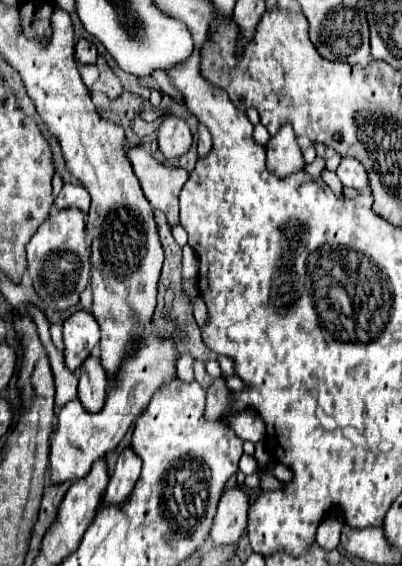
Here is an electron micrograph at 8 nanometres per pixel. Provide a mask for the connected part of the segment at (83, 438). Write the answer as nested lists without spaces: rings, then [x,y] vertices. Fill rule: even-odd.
[[[147,334],[145,340],[139,344],[137,352],[131,352],[123,366],[121,372],[115,376],[103,412],[97,416],[89,416],[77,404],[77,400],[65,404],[59,410],[57,416],[57,428],[51,438],[51,454],[49,454],[49,466],[51,466],[51,484],[63,484],[63,482],[73,482],[81,480],[89,474],[91,464],[105,456],[109,450],[115,450],[117,444],[123,440],[127,434],[129,426],[133,424],[135,418],[145,410],[149,404],[153,392],[165,384],[165,380],[175,378],[175,342],[173,340],[159,340],[153,334]]]

